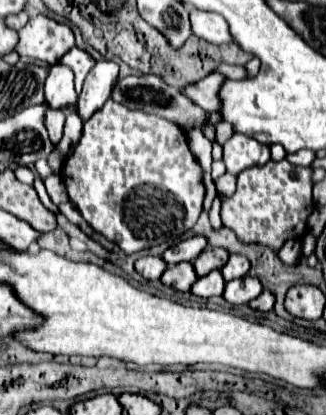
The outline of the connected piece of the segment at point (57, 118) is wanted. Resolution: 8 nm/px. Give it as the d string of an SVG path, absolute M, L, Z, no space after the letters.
M50 109L46 115L46 129L50 133L50 141L58 145L62 139L62 129L64 129L64 113Z

